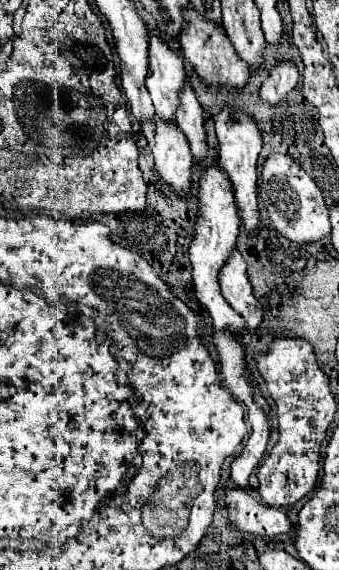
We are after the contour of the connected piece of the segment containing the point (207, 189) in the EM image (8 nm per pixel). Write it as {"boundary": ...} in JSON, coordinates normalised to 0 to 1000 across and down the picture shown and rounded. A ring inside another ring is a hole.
{"boundary":[[[643,288],[614,291],[590,305],[584,319],[584,382],[572,396],[572,421],[555,435],[560,460],[566,460],[566,491],[572,505],[584,512],[590,533],[619,547],[631,572],[637,575],[678,575],[690,586],[708,586],[720,575],[714,554],[702,554],[678,533],[661,526],[643,498],[643,477],[673,456],[684,435],[696,435],[696,418],[702,418],[702,400],[708,400],[708,382],[696,372],[690,358],[690,340],[678,333],[678,316],[667,316],[667,302]]]}

